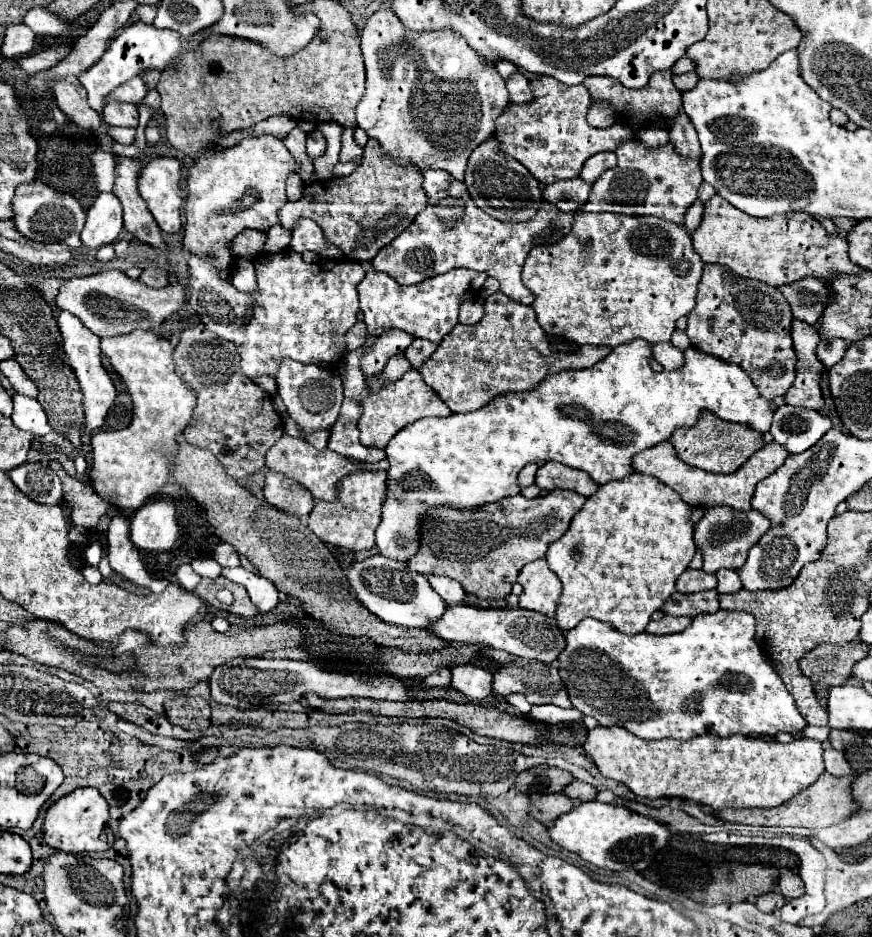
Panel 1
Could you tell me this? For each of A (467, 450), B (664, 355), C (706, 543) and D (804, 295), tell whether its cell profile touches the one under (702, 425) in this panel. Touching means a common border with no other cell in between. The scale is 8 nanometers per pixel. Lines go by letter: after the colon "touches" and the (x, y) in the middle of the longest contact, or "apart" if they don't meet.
A: touches (718, 418)
B: apart
C: apart
D: apart

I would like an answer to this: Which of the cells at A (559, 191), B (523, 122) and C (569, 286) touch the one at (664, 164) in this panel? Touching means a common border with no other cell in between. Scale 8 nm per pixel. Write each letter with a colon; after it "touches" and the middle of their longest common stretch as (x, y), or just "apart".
A: touches (587, 198)
B: touches (624, 141)
C: touches (635, 215)

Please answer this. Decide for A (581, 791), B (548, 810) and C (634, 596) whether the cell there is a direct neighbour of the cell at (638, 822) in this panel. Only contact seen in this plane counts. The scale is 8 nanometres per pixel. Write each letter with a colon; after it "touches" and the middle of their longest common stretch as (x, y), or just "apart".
A: touches (585, 801)
B: touches (561, 815)
C: apart

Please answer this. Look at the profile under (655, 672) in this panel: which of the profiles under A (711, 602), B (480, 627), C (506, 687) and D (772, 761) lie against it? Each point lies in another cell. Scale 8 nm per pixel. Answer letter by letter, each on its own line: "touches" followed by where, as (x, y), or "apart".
A: touches (704, 613)
B: touches (565, 644)
C: touches (565, 688)
D: touches (677, 739)

